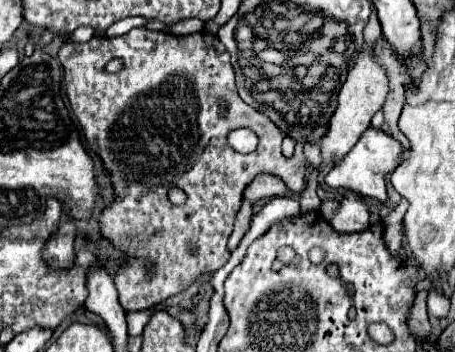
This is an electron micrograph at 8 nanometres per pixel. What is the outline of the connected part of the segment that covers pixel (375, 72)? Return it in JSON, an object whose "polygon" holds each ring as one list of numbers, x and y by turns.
{"polygon":[[364,47,362,53,358,55,354,67,348,71,348,79,342,85,340,95,338,95,338,109,334,111,334,115,330,119,326,137,322,137,322,141,320,141,322,159,340,161,356,145,356,141,362,137,362,133,370,127,370,119,384,105,386,95,388,95,386,69,378,63,374,51]]}

